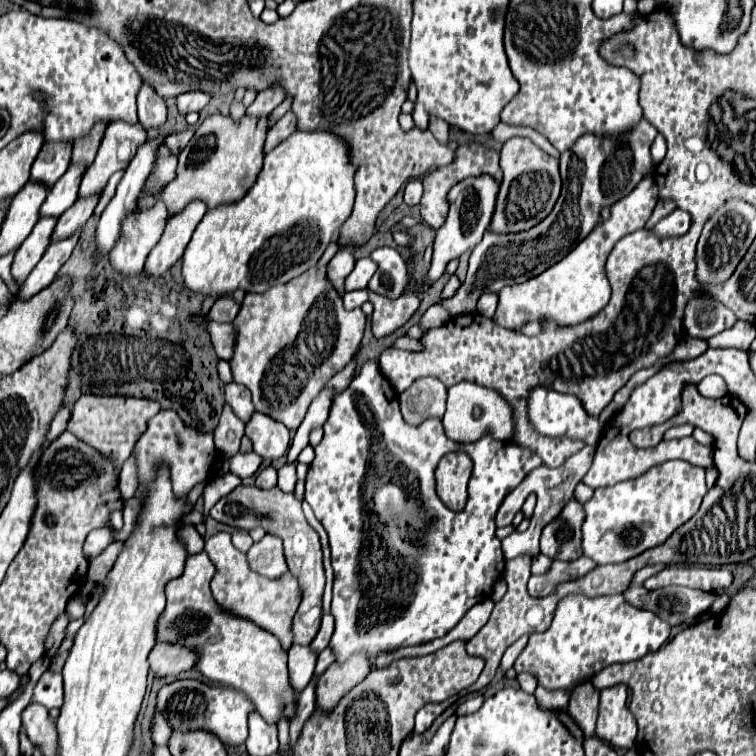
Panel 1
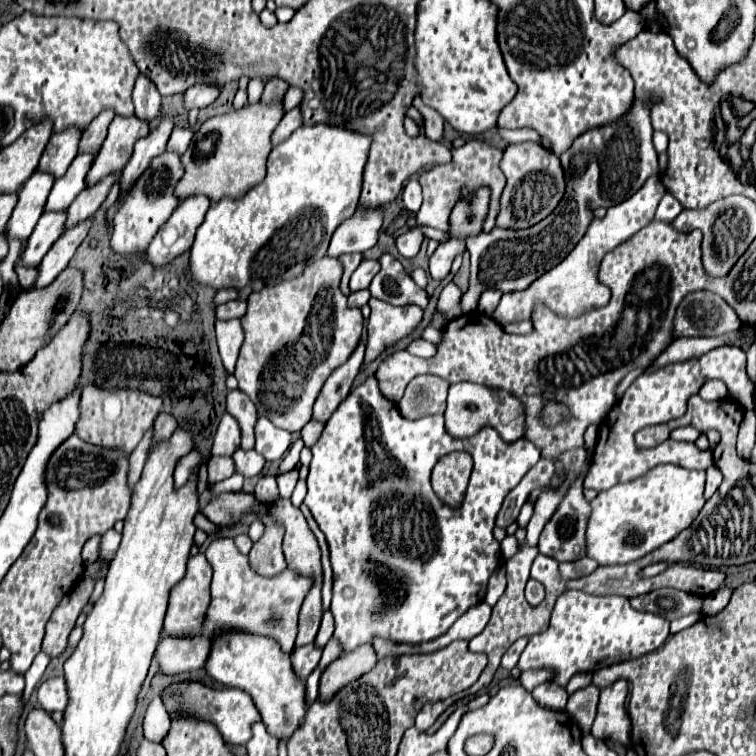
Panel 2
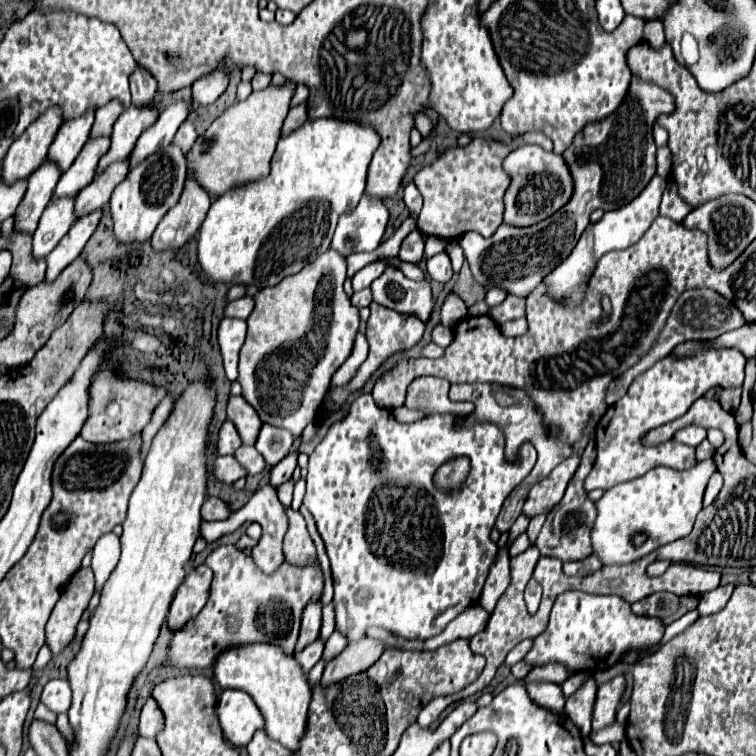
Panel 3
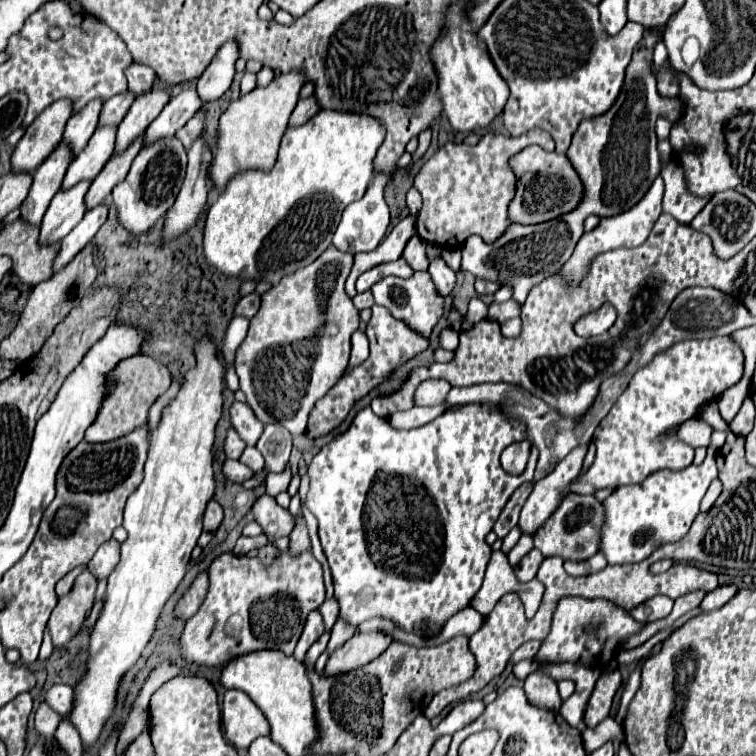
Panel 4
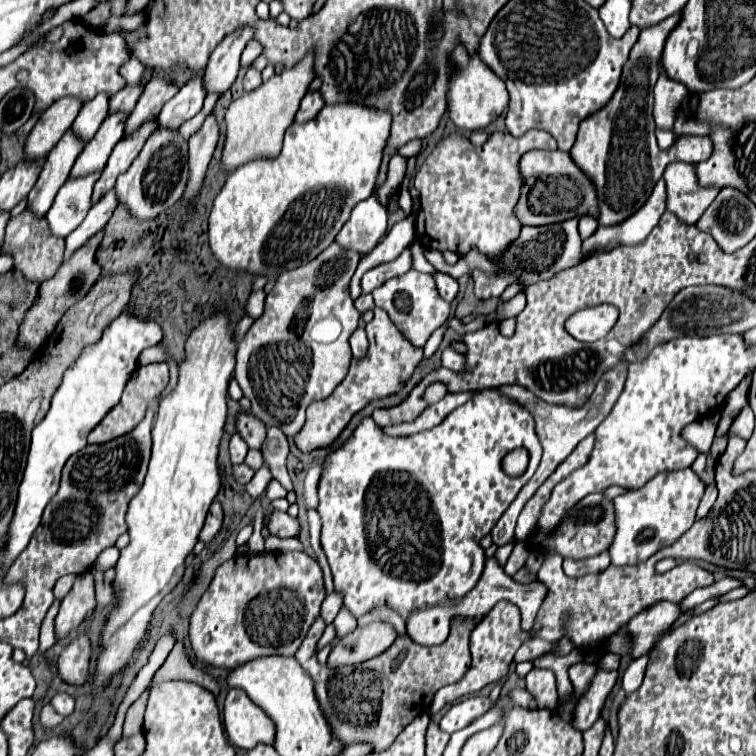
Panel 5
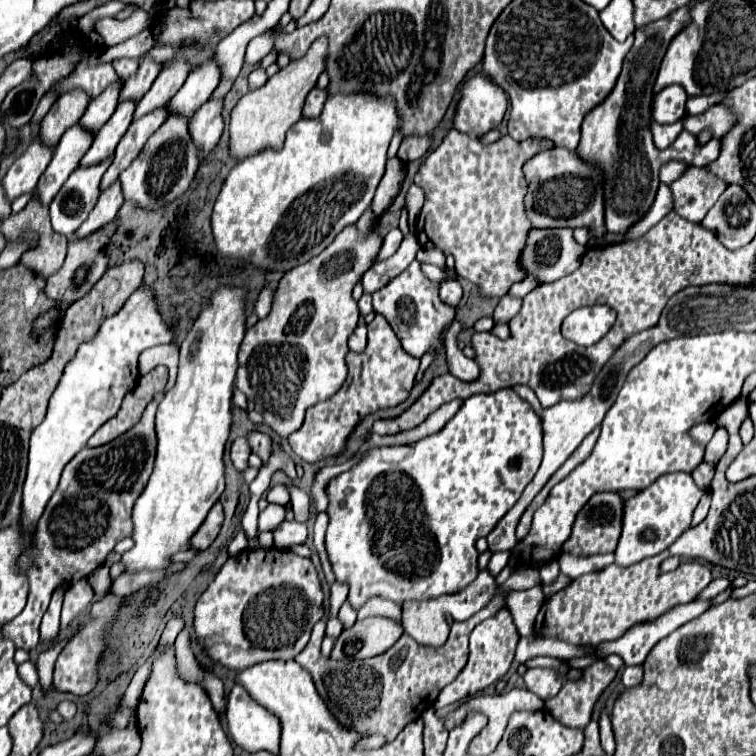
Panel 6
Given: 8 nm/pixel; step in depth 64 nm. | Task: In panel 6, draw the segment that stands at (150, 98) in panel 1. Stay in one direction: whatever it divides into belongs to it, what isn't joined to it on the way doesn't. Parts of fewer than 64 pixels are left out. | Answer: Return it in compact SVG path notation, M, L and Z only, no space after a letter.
M120 58L116 60L114 64L114 70L120 78L130 78L132 74L136 74L136 68L138 68L138 60L130 60L130 58Z

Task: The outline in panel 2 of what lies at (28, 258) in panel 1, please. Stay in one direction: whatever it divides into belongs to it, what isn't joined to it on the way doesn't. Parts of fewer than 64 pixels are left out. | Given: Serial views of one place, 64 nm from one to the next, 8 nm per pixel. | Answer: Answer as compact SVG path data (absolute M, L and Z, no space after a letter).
M66 210L44 212L40 216L22 254L26 266L36 266L42 262L42 258L52 248L52 244L64 234L64 222L66 222Z

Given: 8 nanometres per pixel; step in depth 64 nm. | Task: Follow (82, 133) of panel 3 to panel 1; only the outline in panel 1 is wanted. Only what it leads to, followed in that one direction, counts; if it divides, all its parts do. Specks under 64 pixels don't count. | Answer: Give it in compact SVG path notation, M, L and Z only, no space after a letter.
M46 142L32 166L32 180L44 182L48 188L66 172L72 158L72 144L68 142Z

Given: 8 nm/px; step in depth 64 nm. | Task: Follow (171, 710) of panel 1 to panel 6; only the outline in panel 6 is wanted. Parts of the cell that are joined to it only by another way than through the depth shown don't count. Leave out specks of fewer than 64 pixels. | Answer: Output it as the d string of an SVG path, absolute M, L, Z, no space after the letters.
M236 684L228 696L226 722L232 740L246 752L266 750L278 754L280 720L250 698L246 688L240 684Z

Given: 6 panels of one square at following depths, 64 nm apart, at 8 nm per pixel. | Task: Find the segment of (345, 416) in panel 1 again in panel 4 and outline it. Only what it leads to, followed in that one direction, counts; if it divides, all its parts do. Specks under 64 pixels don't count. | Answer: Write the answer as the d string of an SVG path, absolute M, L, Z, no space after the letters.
M466 404L466 406L460 406L460 408L448 410L442 416L438 416L434 422L430 422L422 428L414 428L414 430L394 430L388 424L388 420L376 418L376 414L370 408L364 408L362 412L358 412L358 416L354 418L348 432L338 436L328 446L324 446L314 456L312 464L308 466L310 492L308 492L306 506L318 518L318 524L320 524L318 534L320 534L320 542L322 542L324 554L326 554L330 570L332 570L334 590L336 590L334 596L340 602L340 616L344 616L350 624L360 624L362 620L380 616L380 618L388 618L388 620L400 624L408 632L414 632L424 620L428 620L434 626L444 626L450 616L454 616L458 610L466 608L468 600L474 596L474 592L478 592L478 586L484 578L486 564L488 564L490 554L492 554L490 546L484 542L486 534L492 530L494 522L498 520L498 516L500 516L502 508L506 506L506 502L510 500L512 492L520 484L532 480L532 476L534 476L534 468L536 468L536 462L538 462L538 448L536 446L532 446L532 450L530 450L530 460L528 460L528 466L526 466L524 474L512 476L512 474L506 474L500 466L502 450L506 446L510 446L512 442L522 442L524 438L526 438L526 426L520 420L510 418L496 404Z

